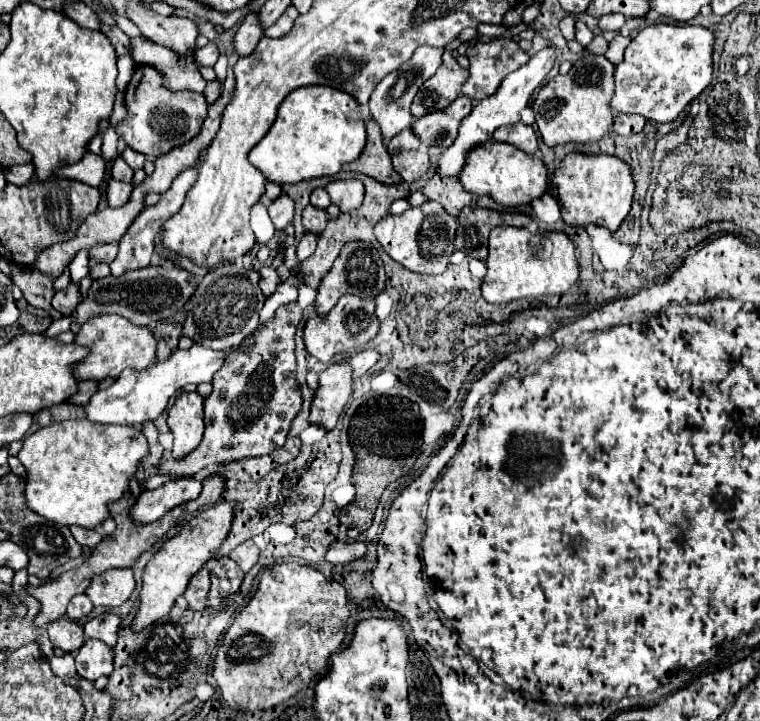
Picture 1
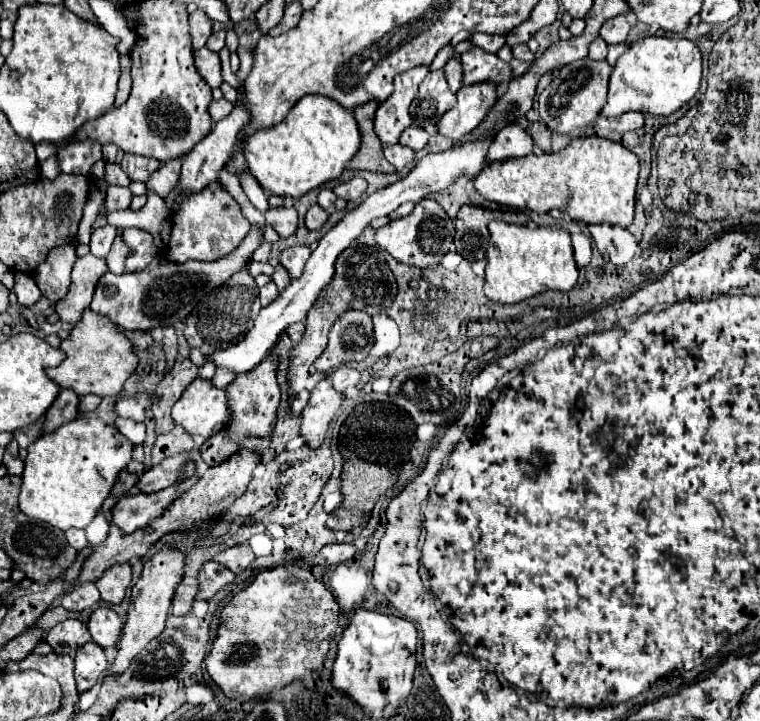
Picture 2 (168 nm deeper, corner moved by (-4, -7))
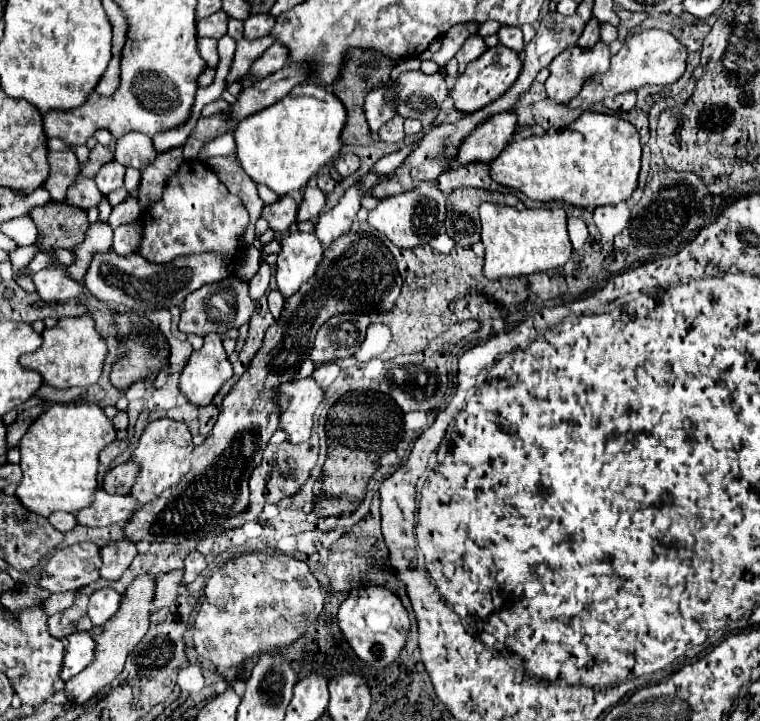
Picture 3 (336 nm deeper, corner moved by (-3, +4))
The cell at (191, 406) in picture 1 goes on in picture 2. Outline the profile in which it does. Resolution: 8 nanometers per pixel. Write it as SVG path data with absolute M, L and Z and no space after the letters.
M194 379L172 407L172 419L188 435L202 439L212 437L214 427L226 421L228 407L224 389L212 387L210 381Z

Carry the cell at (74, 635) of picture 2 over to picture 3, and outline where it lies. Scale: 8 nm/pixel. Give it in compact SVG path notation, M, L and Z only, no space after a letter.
M71 606L49 618L49 632L55 638L67 638L73 632L89 632L93 628L89 616L79 606Z

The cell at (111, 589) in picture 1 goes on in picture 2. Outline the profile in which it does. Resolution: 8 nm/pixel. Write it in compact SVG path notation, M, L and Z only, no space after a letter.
M124 563L106 569L104 575L96 581L96 587L104 603L120 605L126 597L126 589L130 587L130 581L132 581L132 569L128 563Z

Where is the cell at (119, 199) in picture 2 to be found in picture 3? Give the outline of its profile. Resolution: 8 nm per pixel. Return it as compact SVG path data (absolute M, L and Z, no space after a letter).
M111 160L111 164L103 164L103 168L97 172L95 182L103 194L109 194L123 186L123 176L125 176L125 166L119 164L117 160Z

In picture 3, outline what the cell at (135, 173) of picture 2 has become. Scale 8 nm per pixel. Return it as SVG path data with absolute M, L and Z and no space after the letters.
M129 132L127 136L117 140L117 148L113 156L123 166L133 166L137 170L143 170L155 160L157 152L149 136L143 136L141 132Z

